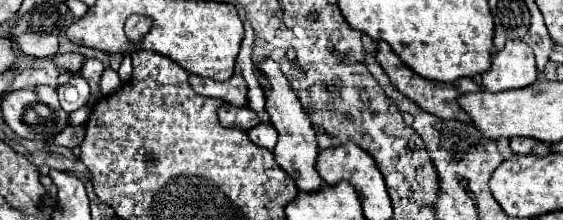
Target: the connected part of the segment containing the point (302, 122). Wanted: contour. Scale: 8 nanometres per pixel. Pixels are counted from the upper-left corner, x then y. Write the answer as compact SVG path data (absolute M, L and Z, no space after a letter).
M264 58L258 66L260 74L266 80L266 112L270 116L272 126L278 130L278 144L274 148L274 156L280 168L284 168L296 182L300 192L314 192L318 190L324 182L320 180L320 174L316 172L314 164L316 164L316 156L318 156L318 146L316 146L316 134L314 128L308 120L308 114L302 110L302 104L296 96L296 92L290 88L290 82L286 80L286 76L282 74L282 70L278 68L278 62Z

